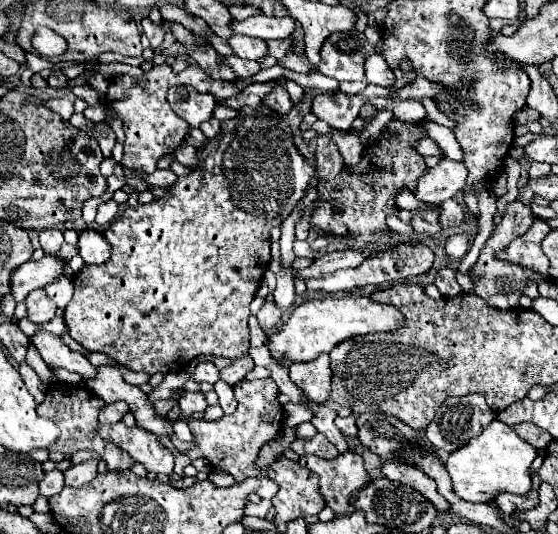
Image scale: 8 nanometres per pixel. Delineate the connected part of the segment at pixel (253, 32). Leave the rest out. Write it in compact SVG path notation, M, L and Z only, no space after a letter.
M251 16L247 20L233 20L231 28L235 34L243 36L255 36L261 40L271 40L271 38L289 38L295 32L297 22L291 16L275 18L275 16Z

